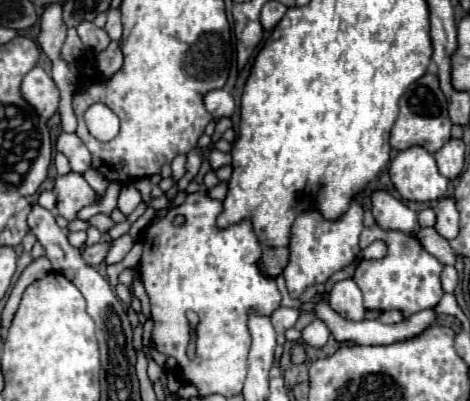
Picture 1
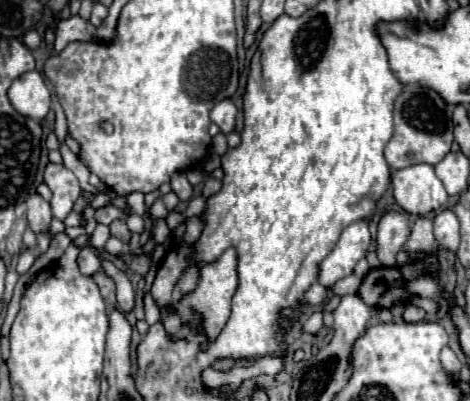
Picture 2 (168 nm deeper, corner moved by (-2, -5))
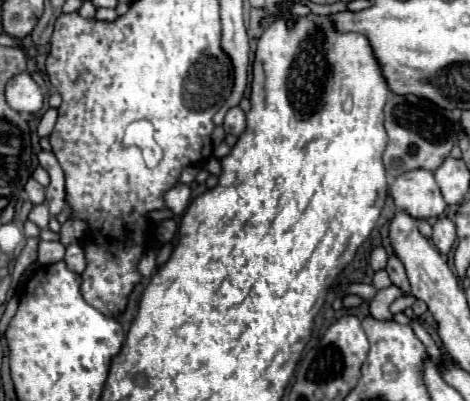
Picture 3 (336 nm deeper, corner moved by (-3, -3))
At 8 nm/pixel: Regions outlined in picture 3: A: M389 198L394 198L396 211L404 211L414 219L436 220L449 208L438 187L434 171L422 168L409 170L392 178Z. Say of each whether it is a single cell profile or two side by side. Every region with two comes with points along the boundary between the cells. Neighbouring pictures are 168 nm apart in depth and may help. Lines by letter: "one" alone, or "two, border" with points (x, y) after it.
A: one

